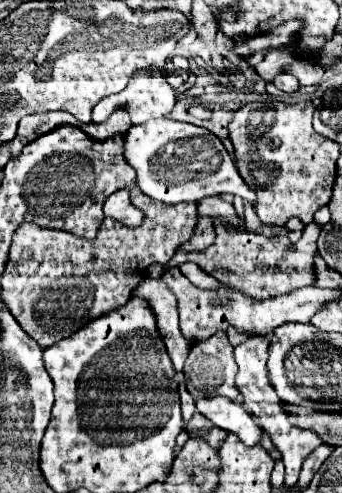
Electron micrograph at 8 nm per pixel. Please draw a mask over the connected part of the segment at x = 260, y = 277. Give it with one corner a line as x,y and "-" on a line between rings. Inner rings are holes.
214,219
212,223
216,229
214,245
210,245
204,251
178,251
178,255
170,263
148,267
146,275
151,278
155,275
158,278
166,270
178,267
182,261
194,261
206,273
214,275
230,291
240,291
256,301
284,295
298,287
314,283
314,255
316,255
316,239
322,231
320,225
316,223
306,225
302,239
298,243
292,243
284,235
264,237
264,235
256,235
248,231
238,231
230,227
228,223
224,223
222,219

